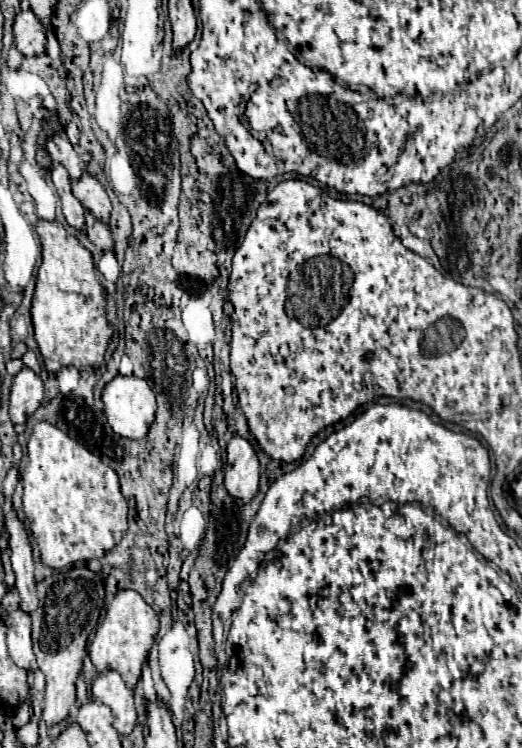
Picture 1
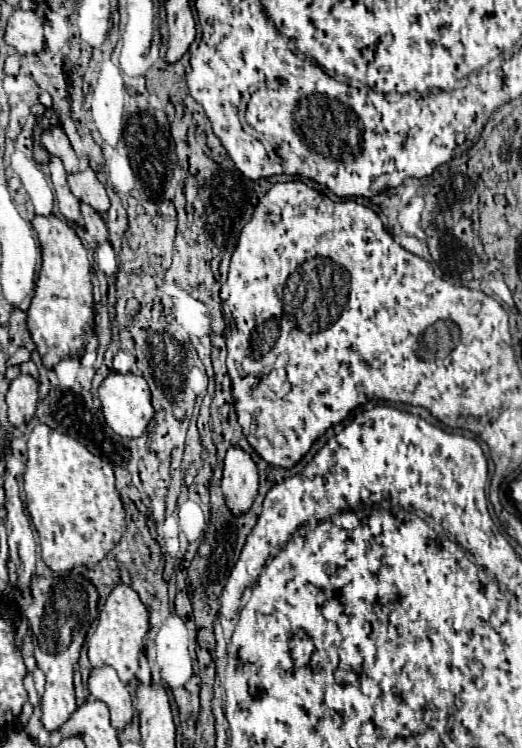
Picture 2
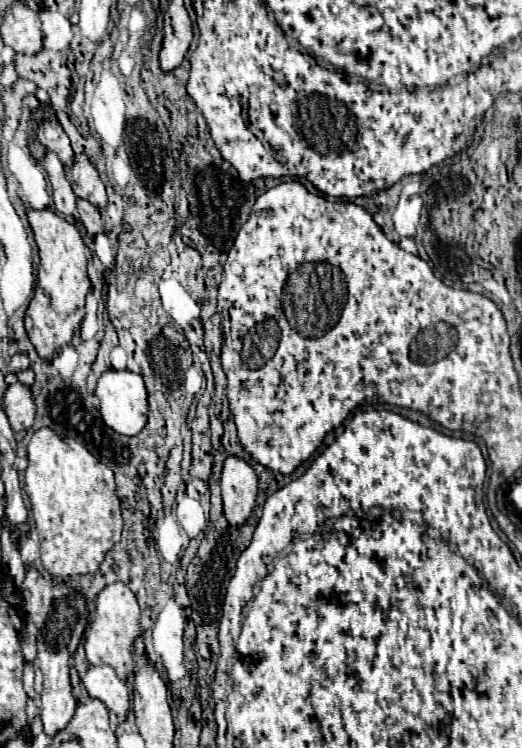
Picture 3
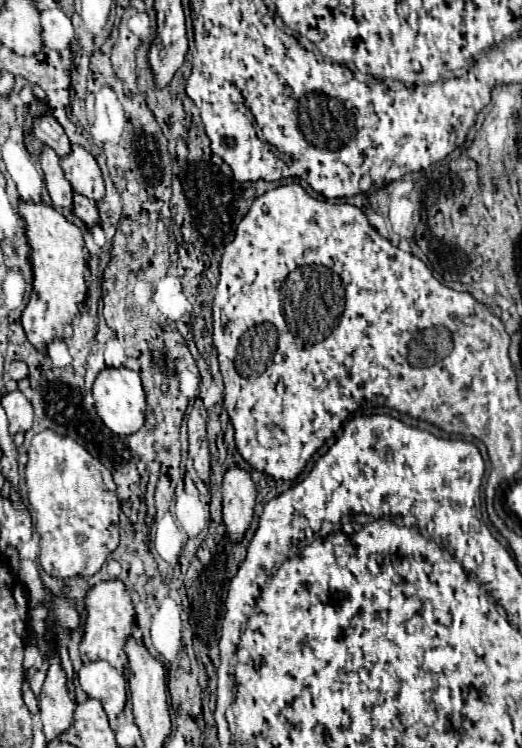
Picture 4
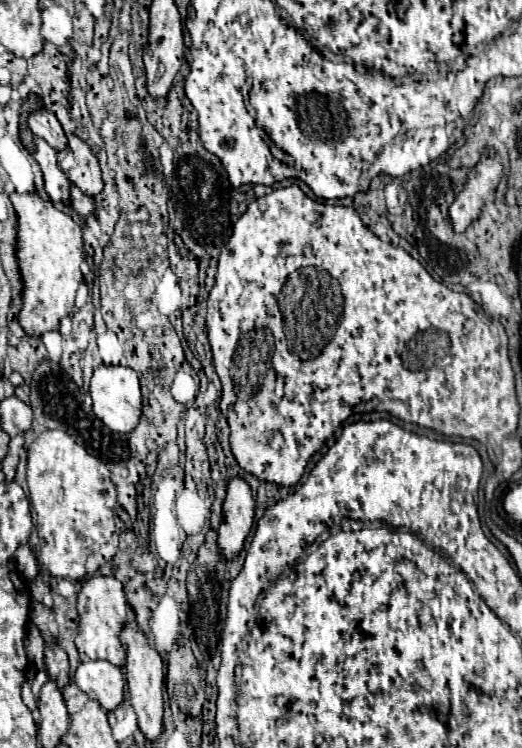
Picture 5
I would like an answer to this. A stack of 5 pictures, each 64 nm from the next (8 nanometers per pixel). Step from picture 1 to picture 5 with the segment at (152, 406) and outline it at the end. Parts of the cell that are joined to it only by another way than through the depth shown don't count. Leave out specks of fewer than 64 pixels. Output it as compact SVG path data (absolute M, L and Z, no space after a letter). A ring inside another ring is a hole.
M100 366L94 370L90 382L90 396L94 400L94 414L112 430L112 432L132 432L142 416L142 394L138 374L132 368L124 366Z

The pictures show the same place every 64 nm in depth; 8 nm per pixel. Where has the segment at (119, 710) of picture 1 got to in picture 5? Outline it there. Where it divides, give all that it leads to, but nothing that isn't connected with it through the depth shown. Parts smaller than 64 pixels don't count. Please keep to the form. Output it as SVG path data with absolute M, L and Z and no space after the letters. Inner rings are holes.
M86 660L78 666L74 682L90 698L98 700L106 712L116 710L124 700L124 676L120 668L106 660Z

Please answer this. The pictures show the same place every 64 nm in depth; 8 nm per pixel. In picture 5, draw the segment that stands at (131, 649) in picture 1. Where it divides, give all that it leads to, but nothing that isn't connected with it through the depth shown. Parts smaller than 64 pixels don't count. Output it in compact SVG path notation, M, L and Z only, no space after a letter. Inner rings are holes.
M92 576L90 580L86 580L78 594L78 614L80 614L80 626L76 636L78 652L90 660L102 658L122 668L126 664L126 652L120 644L120 632L128 622L128 602L122 584L114 576Z

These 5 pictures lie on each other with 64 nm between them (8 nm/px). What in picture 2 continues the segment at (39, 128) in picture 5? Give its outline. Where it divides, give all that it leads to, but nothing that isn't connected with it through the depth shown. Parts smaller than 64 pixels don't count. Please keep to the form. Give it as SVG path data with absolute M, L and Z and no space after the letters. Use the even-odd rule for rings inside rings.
M60 126L44 130L42 144L44 144L44 148L52 156L56 156L56 158L62 160L62 164L64 164L64 168L66 168L68 174L76 174L78 172L78 158L74 154L72 146L70 146L70 140L66 138L66 134L64 134L64 130Z

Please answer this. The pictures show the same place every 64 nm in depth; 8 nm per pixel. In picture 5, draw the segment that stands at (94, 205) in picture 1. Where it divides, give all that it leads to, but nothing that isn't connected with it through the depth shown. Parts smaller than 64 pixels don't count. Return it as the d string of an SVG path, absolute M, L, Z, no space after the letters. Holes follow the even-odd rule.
M68 136L68 148L58 152L58 166L78 186L86 196L96 196L102 192L104 182L100 176L100 166L90 146L78 136Z

